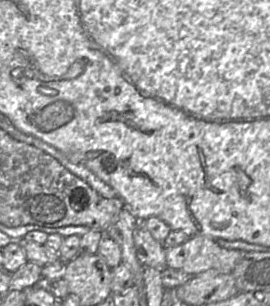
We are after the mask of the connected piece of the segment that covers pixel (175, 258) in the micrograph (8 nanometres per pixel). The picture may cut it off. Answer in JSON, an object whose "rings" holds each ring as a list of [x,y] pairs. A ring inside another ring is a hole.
{"rings":[[[191,236],[181,245],[166,249],[168,268],[193,276],[206,272],[231,273],[245,251],[224,249],[206,236]]]}

